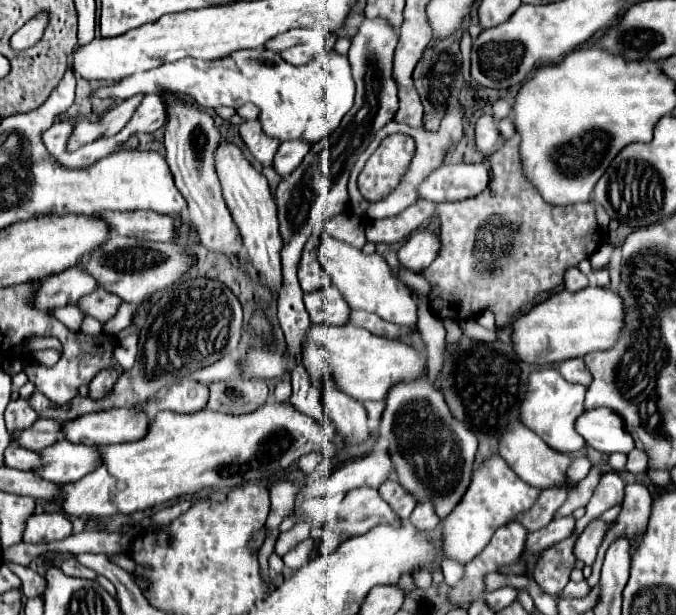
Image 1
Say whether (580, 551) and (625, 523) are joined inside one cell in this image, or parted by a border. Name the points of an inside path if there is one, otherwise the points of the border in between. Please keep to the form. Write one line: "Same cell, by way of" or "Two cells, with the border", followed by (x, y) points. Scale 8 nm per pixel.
Two cells, with the border (592, 566), (595, 562), (599, 547), (603, 542), (604, 534), (607, 532), (607, 529), (609, 529), (610, 524)

